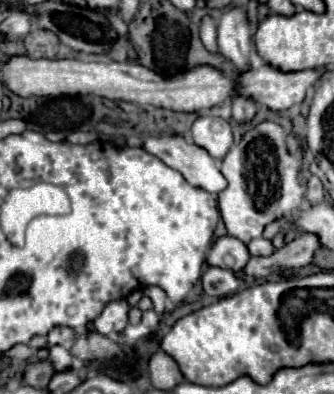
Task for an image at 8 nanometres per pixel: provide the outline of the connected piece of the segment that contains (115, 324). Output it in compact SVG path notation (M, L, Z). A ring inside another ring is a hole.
M126 300L110 302L102 310L102 314L94 320L94 328L104 336L108 336L112 332L122 332L128 324L128 310L130 310L130 306Z

